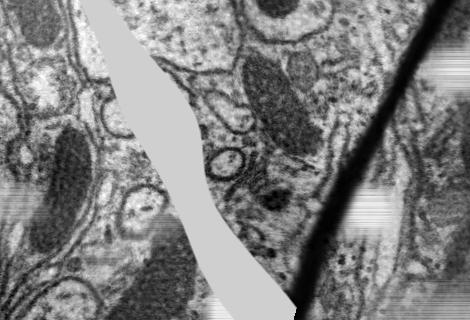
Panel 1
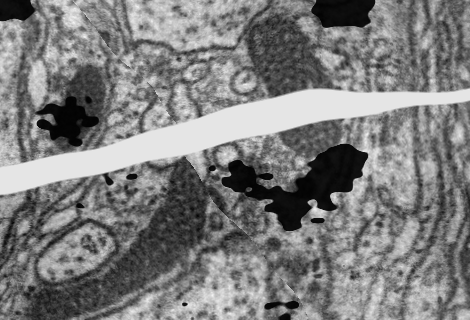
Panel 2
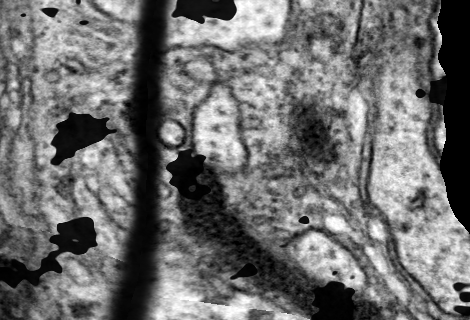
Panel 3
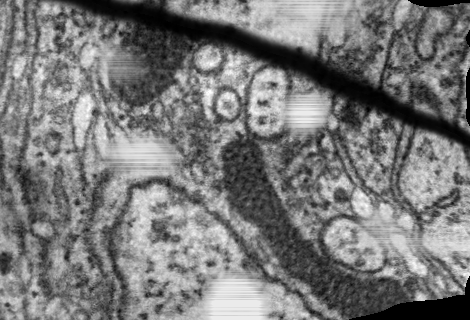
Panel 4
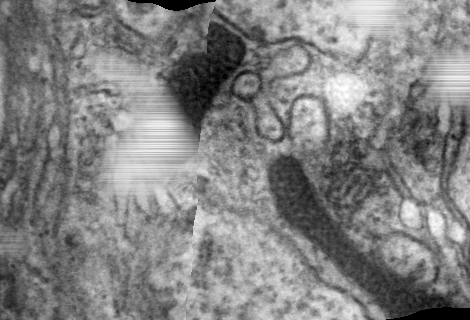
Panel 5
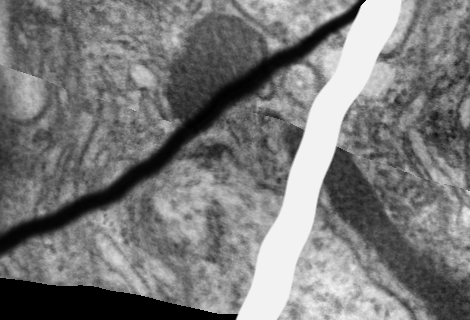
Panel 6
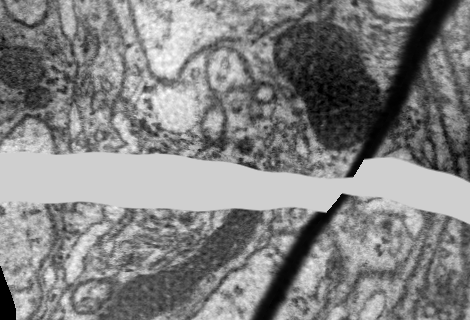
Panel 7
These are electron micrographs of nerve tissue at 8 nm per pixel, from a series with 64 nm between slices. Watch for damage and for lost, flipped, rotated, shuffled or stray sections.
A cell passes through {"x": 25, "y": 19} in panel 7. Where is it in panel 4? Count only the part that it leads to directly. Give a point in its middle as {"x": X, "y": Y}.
{"x": 438, "y": 21}

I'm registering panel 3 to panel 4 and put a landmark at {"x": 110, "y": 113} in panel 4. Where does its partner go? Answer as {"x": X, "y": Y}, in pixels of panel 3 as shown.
{"x": 125, "y": 151}

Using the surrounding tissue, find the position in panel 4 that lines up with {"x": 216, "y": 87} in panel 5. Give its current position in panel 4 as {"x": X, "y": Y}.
{"x": 177, "y": 58}

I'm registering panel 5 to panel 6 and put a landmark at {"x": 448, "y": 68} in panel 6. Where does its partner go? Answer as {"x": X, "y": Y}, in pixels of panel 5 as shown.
{"x": 418, "y": 73}

